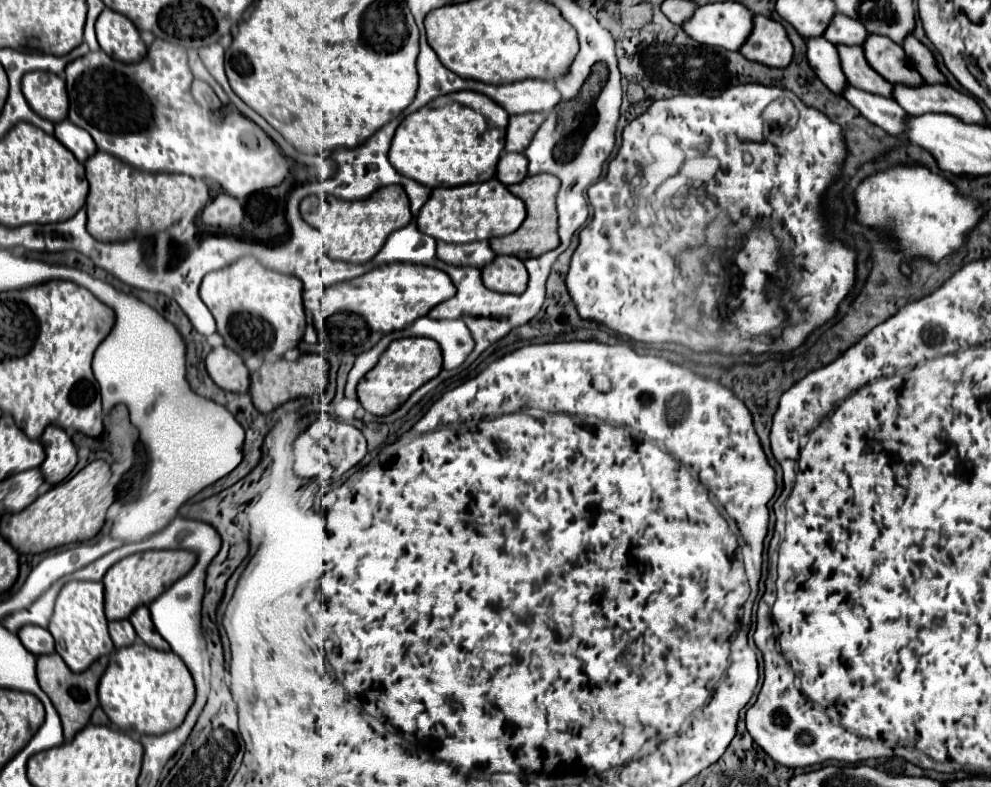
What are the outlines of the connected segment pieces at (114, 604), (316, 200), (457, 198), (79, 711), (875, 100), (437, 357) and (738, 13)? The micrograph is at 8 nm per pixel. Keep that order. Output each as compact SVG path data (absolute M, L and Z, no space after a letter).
M144 551L118 561L104 577L104 611L108 621L128 619L138 605L150 605L160 593L184 577L196 563L198 555L192 551Z
M400 185L374 191L368 199L342 201L332 195L310 195L300 203L302 219L324 235L324 249L330 259L346 263L370 261L386 243L388 235L412 221L408 195Z
M490 179L484 183L432 189L430 199L420 209L416 223L422 233L434 237L436 241L466 243L510 235L522 225L524 217L524 203L514 197L498 179Z
M50 653L48 657L38 657L36 659L36 671L38 671L38 683L40 687L48 693L52 705L58 709L58 715L62 717L62 727L64 727L64 739L72 741L74 735L84 729L90 721L92 711L98 707L98 681L108 665L108 657L100 657L90 669L82 673L74 673L68 669L68 665L62 661L58 653Z
M848 87L842 97L848 103L852 103L870 123L882 127L886 133L894 137L906 135L906 129L902 129L902 121L906 121L908 113L896 101L890 101L888 97L880 97L880 95L870 95L854 87Z
M398 339L392 341L380 361L358 383L360 405L372 415L394 413L418 387L442 371L440 347L430 339Z
M738 1L710 3L710 5L704 5L704 7L698 7L694 17L690 21L686 21L682 27L698 43L724 47L728 51L738 51L746 43L746 37L754 29L754 13L750 9L746 9L746 5L742 5Z

